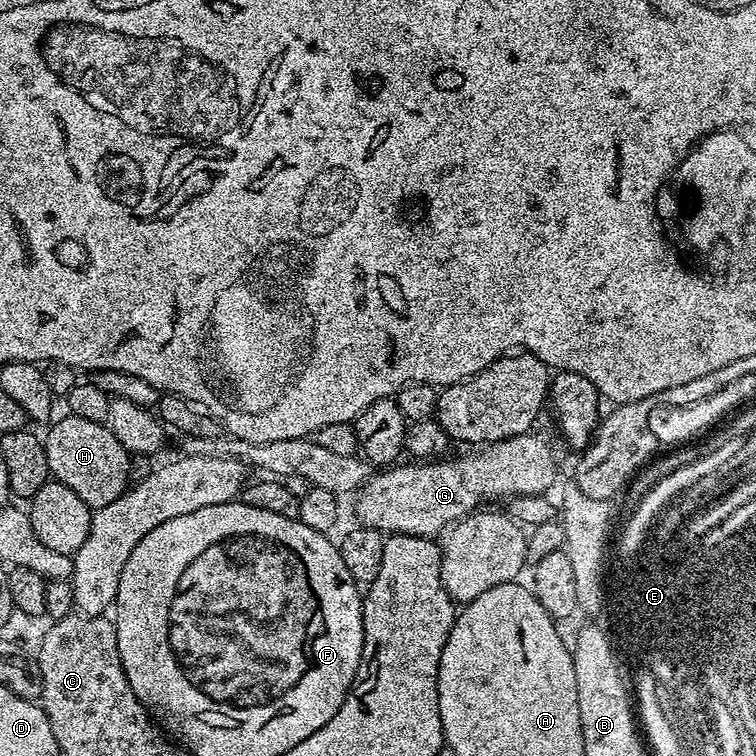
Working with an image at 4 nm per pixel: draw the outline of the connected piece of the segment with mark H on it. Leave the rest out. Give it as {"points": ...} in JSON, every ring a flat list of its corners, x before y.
{"points":[[64,414,58,420,47,429,48,436,43,437,51,479,70,486,70,490,74,490,74,494,78,494,78,498,82,498,90,509,110,506,110,502,114,502,114,498,121,496,129,487,130,453,108,424,89,422,71,414]]}

